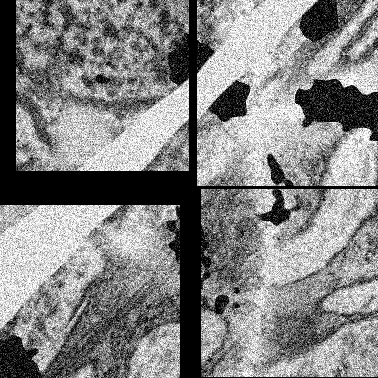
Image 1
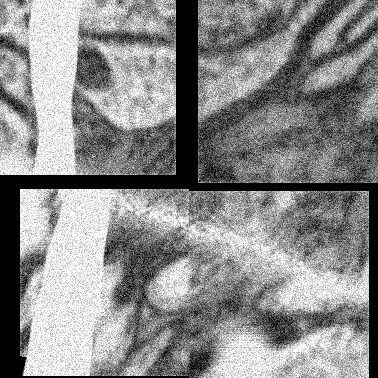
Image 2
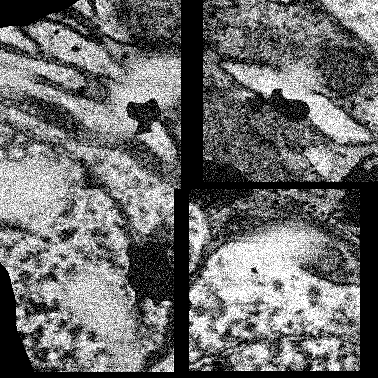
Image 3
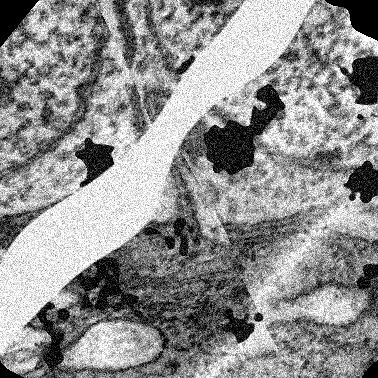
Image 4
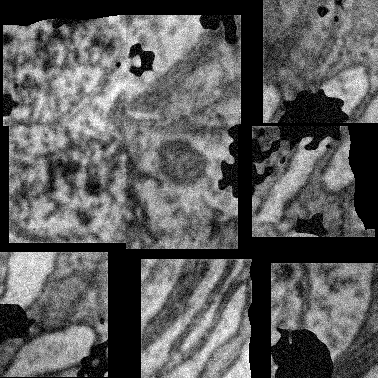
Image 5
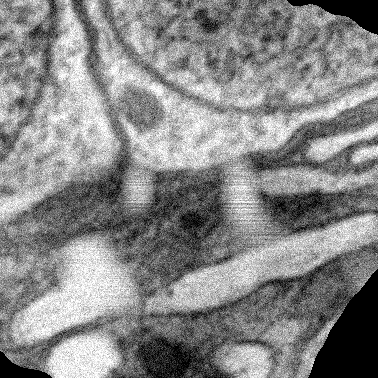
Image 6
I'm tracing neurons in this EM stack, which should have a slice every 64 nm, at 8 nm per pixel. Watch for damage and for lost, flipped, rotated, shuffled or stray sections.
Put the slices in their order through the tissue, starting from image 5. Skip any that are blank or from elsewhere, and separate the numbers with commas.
5, 2, 4, 1, 6, 3

